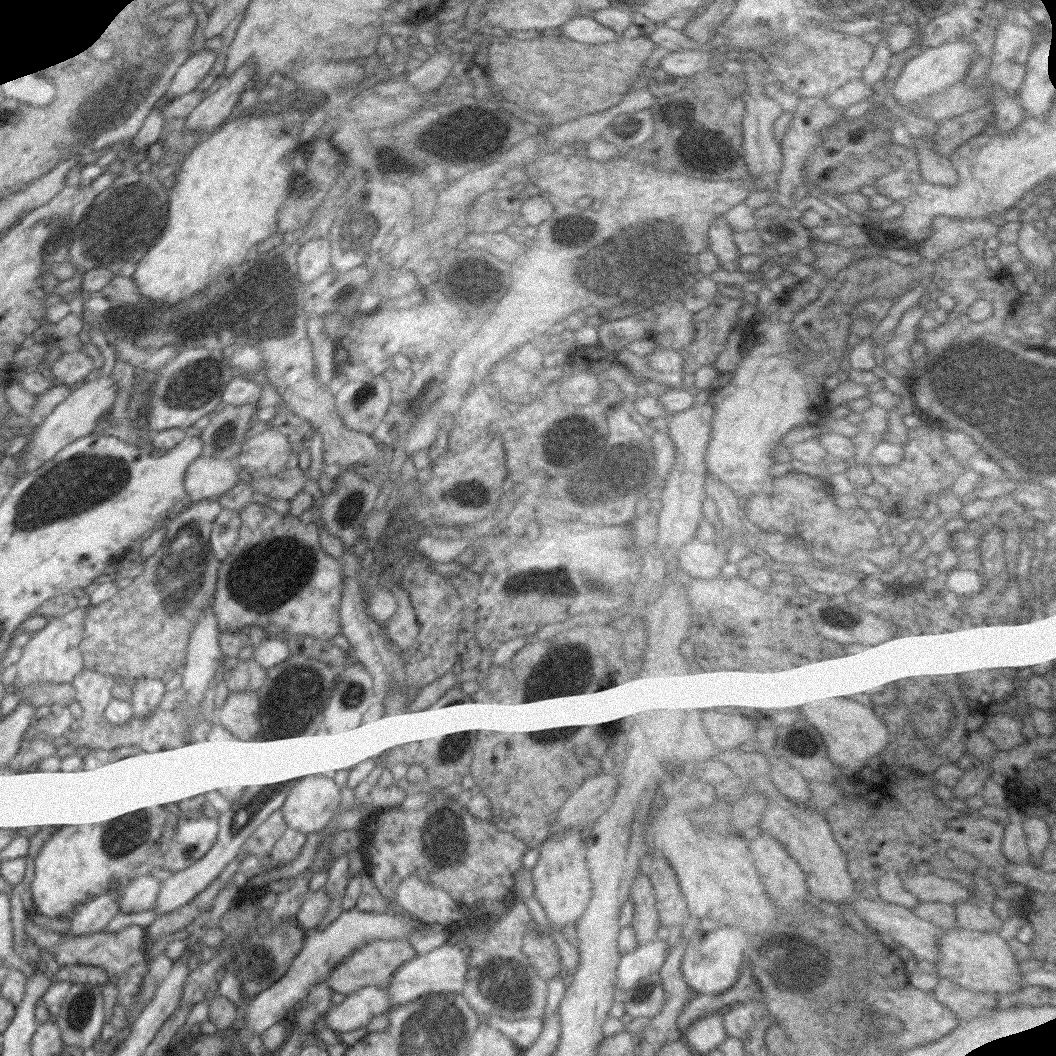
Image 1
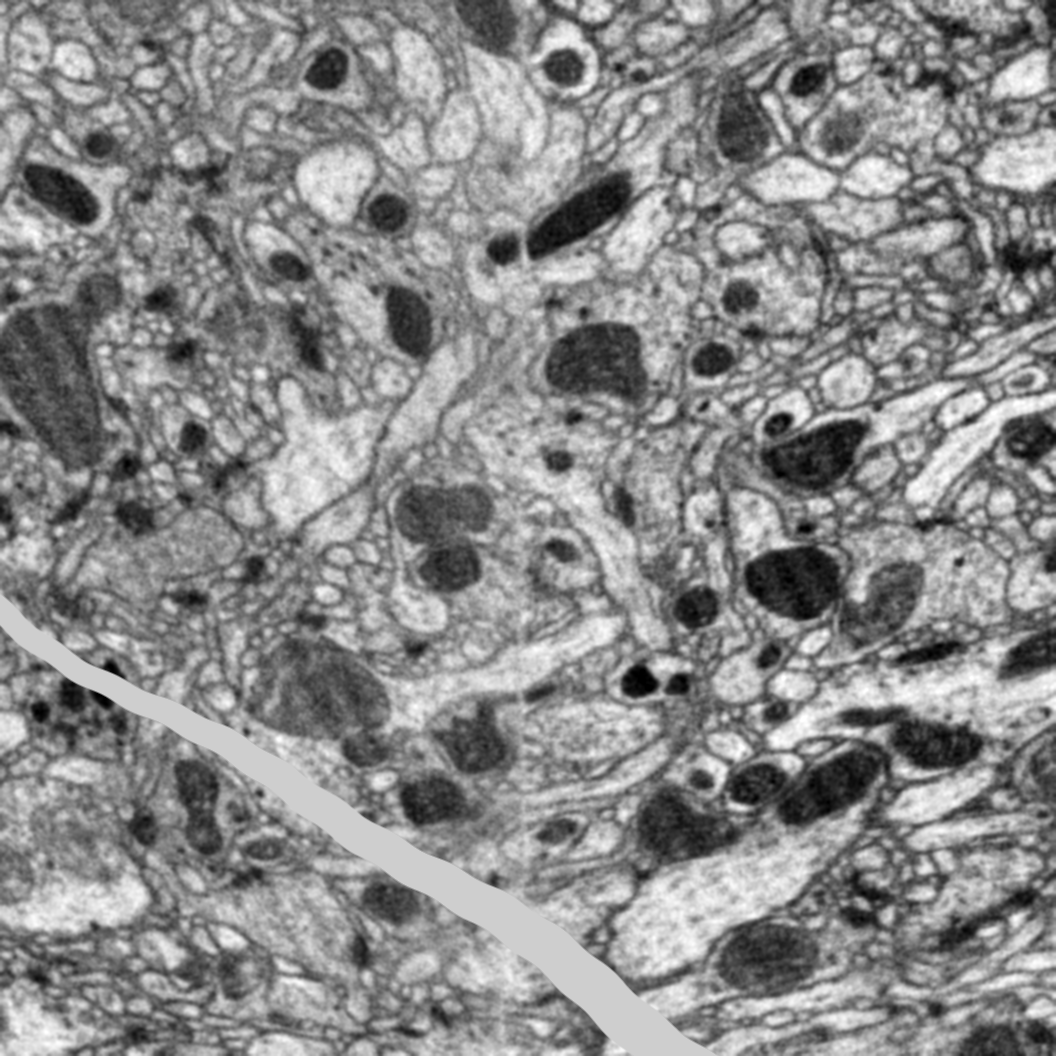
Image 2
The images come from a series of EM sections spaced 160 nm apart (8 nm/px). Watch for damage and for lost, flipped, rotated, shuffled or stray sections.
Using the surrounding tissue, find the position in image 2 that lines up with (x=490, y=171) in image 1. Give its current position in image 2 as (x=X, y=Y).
(x=417, y=834)

